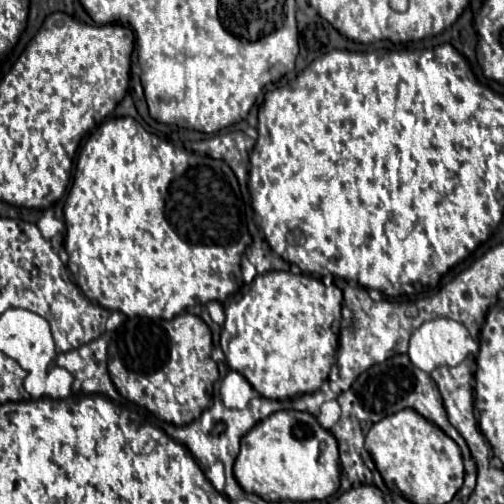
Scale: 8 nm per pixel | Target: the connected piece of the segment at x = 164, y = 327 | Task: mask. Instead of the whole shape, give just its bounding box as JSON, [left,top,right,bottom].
[109,313,219,425]

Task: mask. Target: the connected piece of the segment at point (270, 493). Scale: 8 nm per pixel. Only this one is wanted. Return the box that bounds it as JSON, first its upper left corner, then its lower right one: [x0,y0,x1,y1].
[233,411,339,501]

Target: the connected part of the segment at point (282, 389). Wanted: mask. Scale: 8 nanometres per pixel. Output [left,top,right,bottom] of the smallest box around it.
[220,271,343,399]

